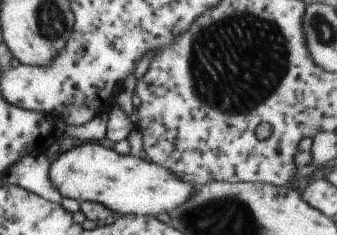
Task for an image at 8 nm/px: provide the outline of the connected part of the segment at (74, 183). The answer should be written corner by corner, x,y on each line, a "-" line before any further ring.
96,142
66,146
49,166
50,182
62,197
80,203
95,201
112,212
124,215
172,214
180,204
196,194
194,184
180,180
180,176
170,168
154,164
149,159
142,160
139,156
118,154
116,150

